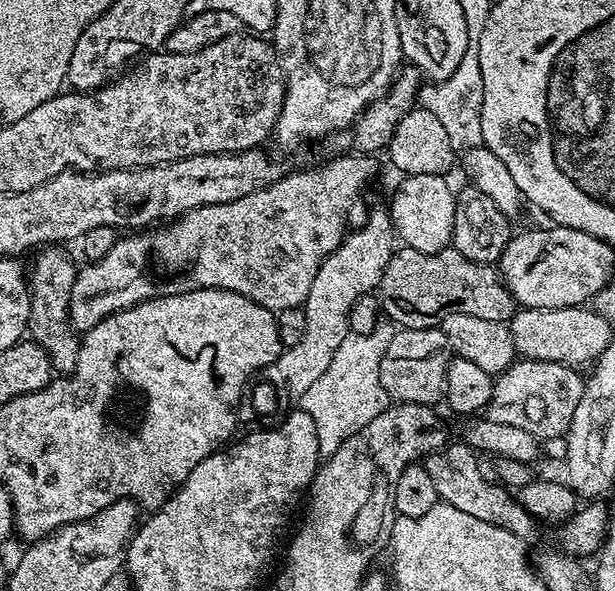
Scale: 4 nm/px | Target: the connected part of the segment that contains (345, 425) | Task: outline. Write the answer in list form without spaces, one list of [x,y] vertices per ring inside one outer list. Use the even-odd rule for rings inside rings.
[[[388,321],[379,322],[368,335],[350,331],[323,376],[298,401],[299,408],[308,413],[311,428],[317,433],[318,454],[321,458],[330,458],[344,441],[389,407],[389,395],[380,383],[380,362],[394,333],[395,328]]]

